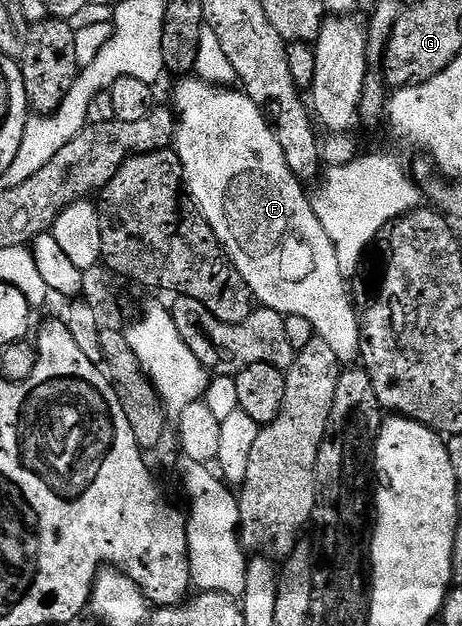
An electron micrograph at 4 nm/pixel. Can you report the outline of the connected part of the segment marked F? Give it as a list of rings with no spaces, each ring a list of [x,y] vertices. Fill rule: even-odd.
[[[182,77],[175,83],[178,84],[174,87],[172,107],[176,112],[176,150],[184,169],[185,190],[188,192],[189,198],[190,195],[194,198],[191,199],[193,206],[201,211],[202,216],[208,221],[208,225],[212,225],[216,237],[222,242],[226,256],[234,262],[234,268],[238,270],[240,277],[244,277],[251,296],[265,310],[278,311],[283,317],[288,315],[305,317],[312,324],[315,336],[328,341],[328,346],[332,349],[332,353],[336,353],[339,364],[353,364],[350,362],[353,359],[357,360],[362,350],[362,325],[359,312],[357,310],[354,312],[354,303],[350,300],[349,293],[346,292],[348,281],[340,273],[340,261],[336,261],[336,249],[332,245],[328,233],[324,233],[324,225],[320,225],[320,221],[312,209],[310,195],[307,192],[302,192],[303,184],[292,173],[292,169],[288,169],[288,161],[284,161],[284,149],[280,149],[280,141],[273,126],[268,122],[263,108],[259,104],[253,103],[241,90],[227,89],[225,86],[216,87],[197,77]]]

